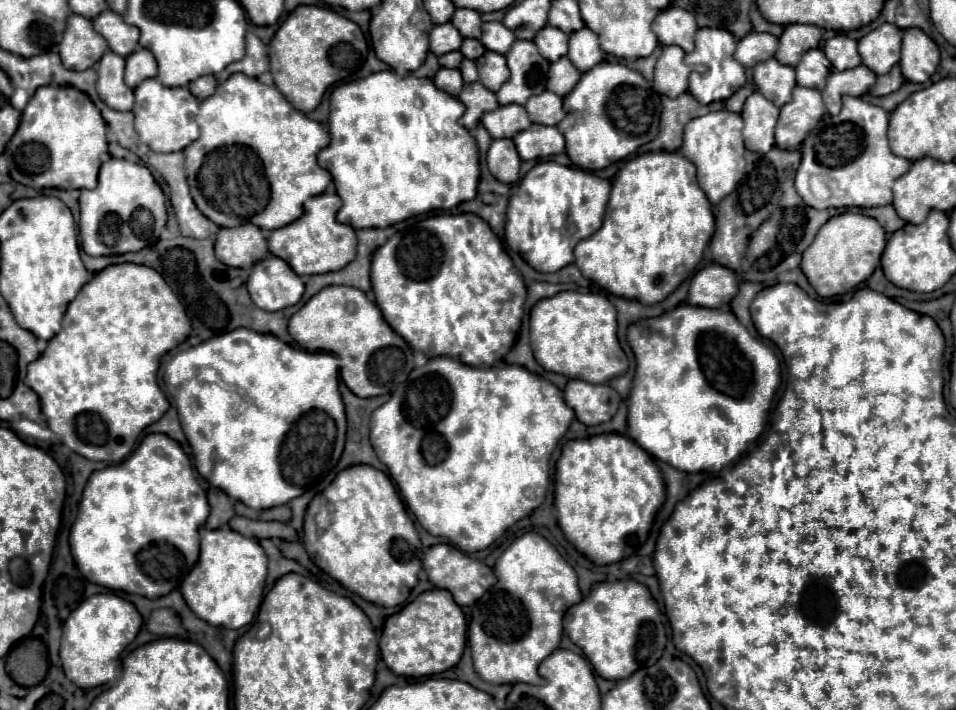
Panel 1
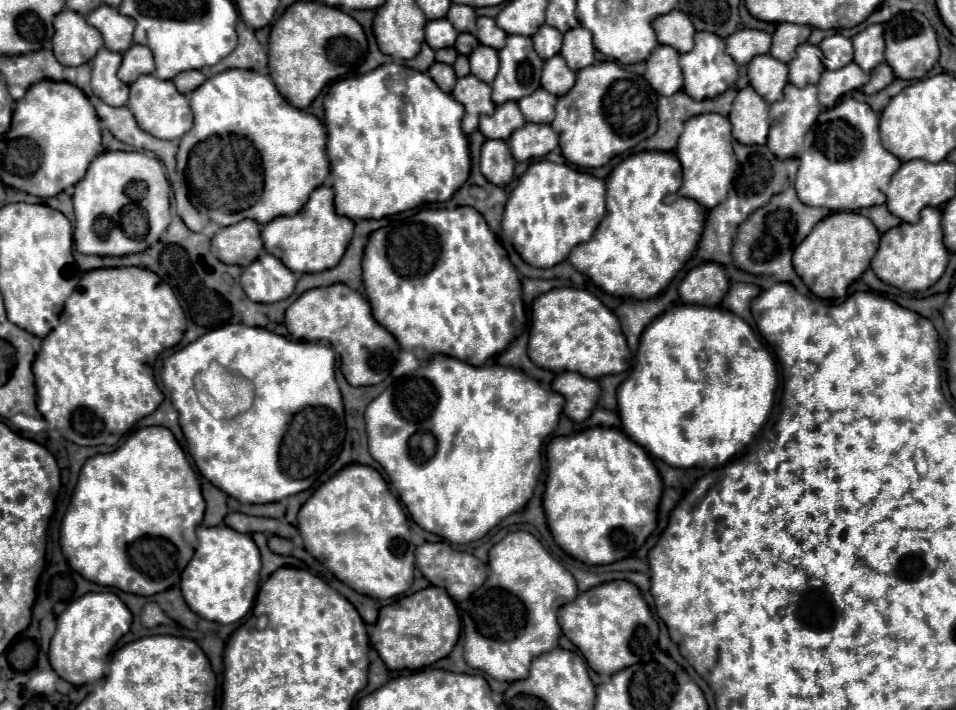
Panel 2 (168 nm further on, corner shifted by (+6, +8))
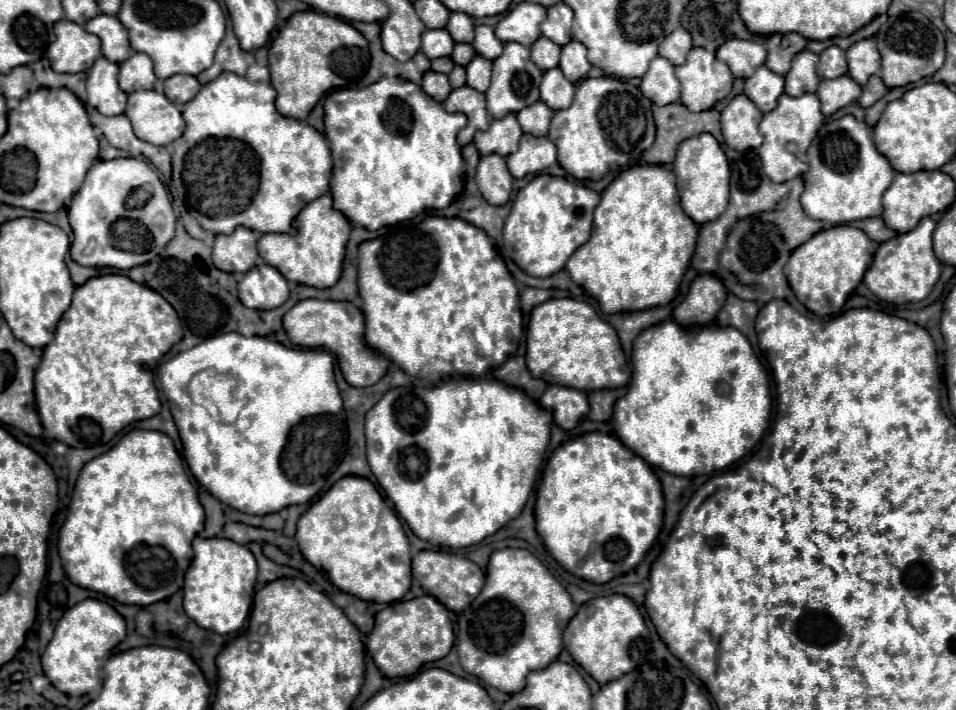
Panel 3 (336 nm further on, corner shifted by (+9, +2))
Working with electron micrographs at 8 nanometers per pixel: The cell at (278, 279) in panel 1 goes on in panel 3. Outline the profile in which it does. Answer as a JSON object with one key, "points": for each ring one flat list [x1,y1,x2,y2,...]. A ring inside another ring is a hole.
{"points":[[261,264,245,272,237,290,239,300,253,310,273,310,289,298,287,280,269,264]]}

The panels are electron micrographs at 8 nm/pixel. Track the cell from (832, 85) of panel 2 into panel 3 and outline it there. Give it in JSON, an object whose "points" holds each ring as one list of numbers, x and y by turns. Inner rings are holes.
{"points":[[839,76,837,80,821,80,817,96,821,100,821,112,831,116,839,108,855,102,861,96,861,86,851,76]]}

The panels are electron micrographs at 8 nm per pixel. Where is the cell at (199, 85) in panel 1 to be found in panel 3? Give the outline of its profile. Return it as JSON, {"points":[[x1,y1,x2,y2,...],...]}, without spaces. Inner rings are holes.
{"points":[[171,76,163,82,165,88,165,96,169,96,169,100,173,100,175,104,185,104,189,102,201,88,201,84,197,82,195,76]]}

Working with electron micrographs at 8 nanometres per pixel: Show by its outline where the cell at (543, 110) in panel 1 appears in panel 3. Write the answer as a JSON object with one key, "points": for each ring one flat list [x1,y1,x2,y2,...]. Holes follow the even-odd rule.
{"points":[[541,102,531,104,529,108,523,108,521,112,517,112,517,120,523,132,531,136,547,136,551,118,553,118,553,110]]}

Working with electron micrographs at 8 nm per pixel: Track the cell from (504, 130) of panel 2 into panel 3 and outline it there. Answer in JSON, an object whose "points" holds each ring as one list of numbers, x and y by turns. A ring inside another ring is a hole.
{"points":[[509,114,501,120,493,120,489,130,477,132,473,144,481,156,487,156,487,154,509,156,517,152,517,144,521,136,523,132,521,132,521,126,517,124,515,114]]}

